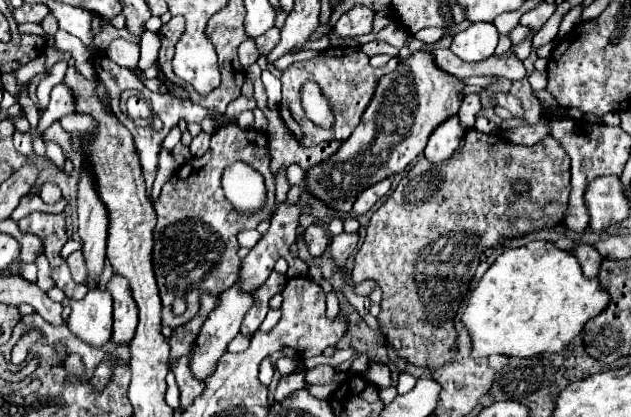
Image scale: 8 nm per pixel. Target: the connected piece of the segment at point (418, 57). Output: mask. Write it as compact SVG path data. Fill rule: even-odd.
M417 51L379 81L375 97L351 137L343 141L329 159L307 169L305 191L323 201L327 207L347 215L359 193L395 173L405 171L407 165L423 153L429 135L457 113L463 99L463 87L461 79L447 77L447 73L435 69L431 53Z

